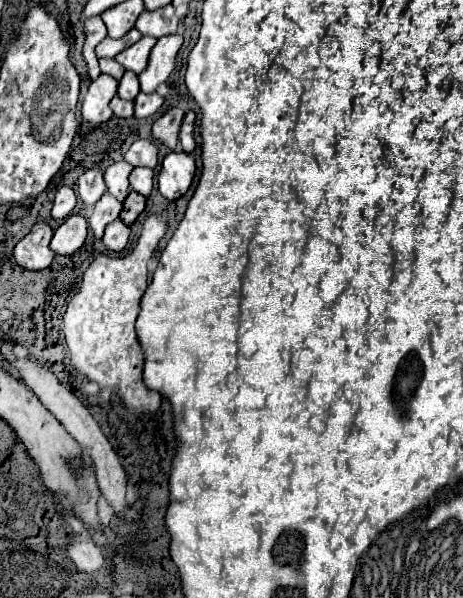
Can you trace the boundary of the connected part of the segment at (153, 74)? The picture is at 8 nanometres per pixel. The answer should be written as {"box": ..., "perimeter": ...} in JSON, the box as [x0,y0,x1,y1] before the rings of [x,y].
{"box":[140,34,182,94],"perimeter":[[[180,34],[164,36],[156,42],[156,46],[152,48],[152,54],[150,54],[148,68],[140,74],[142,92],[152,94],[152,92],[156,92],[156,88],[162,82],[166,82],[166,78],[176,68],[176,54],[178,54],[180,46],[182,46],[182,36]]]}

